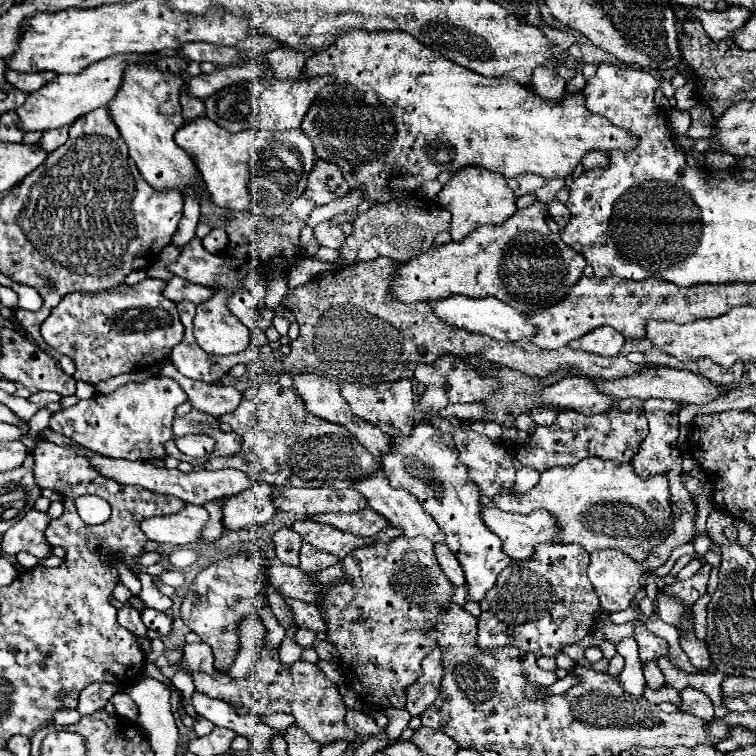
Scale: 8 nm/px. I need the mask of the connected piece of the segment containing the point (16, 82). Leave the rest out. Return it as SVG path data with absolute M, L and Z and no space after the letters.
M10 67L4 69L4 75L6 75L8 83L12 83L14 87L18 87L24 93L32 93L32 91L40 89L44 83L48 83L48 81L52 81L56 77L52 73L32 73L32 75L30 73L18 73L18 71L10 69Z

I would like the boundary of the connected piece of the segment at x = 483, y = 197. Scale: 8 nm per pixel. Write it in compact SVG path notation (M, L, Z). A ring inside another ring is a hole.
M476 165L458 169L442 187L442 191L434 197L434 205L452 213L452 241L462 241L466 235L482 225L500 225L516 213L516 197L514 191L508 187L506 179L502 175L492 175L484 171L484 167Z

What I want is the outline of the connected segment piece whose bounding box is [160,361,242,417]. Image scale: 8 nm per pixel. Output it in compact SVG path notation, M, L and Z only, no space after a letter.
M166 361L160 367L160 375L174 379L186 391L192 407L196 407L204 413L210 413L214 417L232 413L242 403L242 393L236 391L234 387L210 385L204 381L184 377L184 375L180 375L180 371L176 371L176 367L170 361Z

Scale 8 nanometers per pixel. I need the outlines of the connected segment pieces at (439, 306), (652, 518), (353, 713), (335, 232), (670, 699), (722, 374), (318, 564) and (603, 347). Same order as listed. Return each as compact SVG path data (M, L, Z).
M456 295L452 299L442 299L432 303L434 311L440 319L444 319L450 325L456 327L464 327L468 331L476 331L476 333L484 333L496 341L520 341L520 339L528 339L534 337L538 333L538 329L530 323L526 313L520 313L516 309L512 309L510 305L506 305L504 301L496 299L496 297L484 297L484 299L470 299L470 297L462 297Z
M592 457L592 459L582 459L580 463L576 463L574 467L552 467L552 469L548 469L548 471L544 471L542 475L540 475L540 481L526 493L526 495L516 495L516 493L504 493L504 495L500 495L500 497L496 497L494 499L494 505L498 507L498 509L502 509L502 511L520 511L520 513L530 513L530 511L536 511L536 509L546 509L546 511L550 511L552 515L556 515L556 517L560 517L560 539L556 539L556 541L560 541L560 543L578 543L578 545L582 545L588 553L590 551L600 551L600 549L618 549L618 551L624 551L624 555L628 555L630 559L634 559L636 563L642 563L648 555L650 555L650 551L652 551L652 547L656 547L662 539L666 539L670 533L672 533L672 523L674 523L674 509L672 509L672 501L670 501L670 487L668 487L668 477L666 475L656 475L656 477L650 477L650 479L642 479L642 477L638 477L636 475L636 471L634 471L634 467L630 465L630 463L616 463L616 461L602 461L602 459L596 459L596 457Z
M348 709L346 727L352 729L354 733L358 733L358 735L376 735L376 733L382 731L372 717L368 717L366 713L356 711L356 709Z
M324 221L324 223L316 225L314 235L316 235L316 239L318 239L320 245L332 247L332 249L340 249L342 243L344 243L344 239L346 239L346 235L342 233L342 229L338 225L330 223L330 221Z
M664 685L660 691L652 691L652 689L646 689L644 697L648 701L658 701L658 703L672 703L676 709L680 709L680 691L676 691L674 687L668 687Z
M698 359L698 369L700 369L702 377L710 379L716 385L724 385L724 387L740 383L740 377L744 375L744 363L742 361L734 363L730 369L724 369L718 363L712 363L712 359Z
M302 543L302 549L300 549L300 569L306 571L306 573L312 573L312 571L322 571L324 567L330 567L334 565L336 559L334 555L328 555L324 551L316 551L316 547L312 547L310 543Z
M598 327L596 331L590 331L580 339L574 339L572 343L568 343L568 347L572 349L580 349L580 351L588 351L604 357L618 355L622 345L624 345L624 335L620 335L612 327Z

